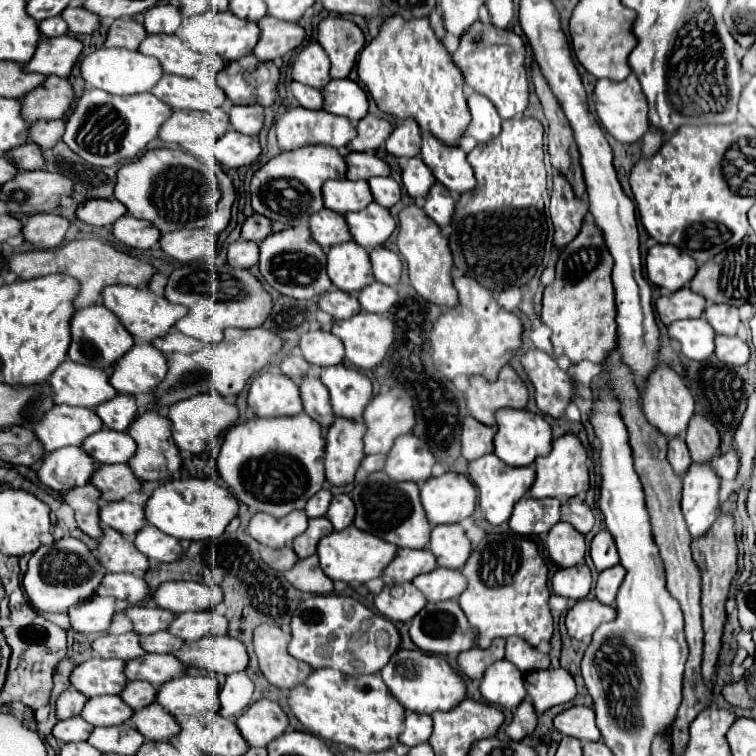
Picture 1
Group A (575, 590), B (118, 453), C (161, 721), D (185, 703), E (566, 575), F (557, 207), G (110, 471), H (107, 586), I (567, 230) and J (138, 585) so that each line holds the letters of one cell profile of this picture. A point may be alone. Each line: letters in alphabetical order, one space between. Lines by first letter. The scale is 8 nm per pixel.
A E
B
C
D
F I
G
H J

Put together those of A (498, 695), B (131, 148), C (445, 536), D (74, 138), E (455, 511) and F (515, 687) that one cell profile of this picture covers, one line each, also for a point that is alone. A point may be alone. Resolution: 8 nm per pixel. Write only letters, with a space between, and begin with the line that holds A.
A F
B D
C
E

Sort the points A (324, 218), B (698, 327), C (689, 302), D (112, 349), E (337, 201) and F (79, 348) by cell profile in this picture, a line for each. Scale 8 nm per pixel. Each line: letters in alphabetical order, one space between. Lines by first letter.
A
B
C
D F
E

